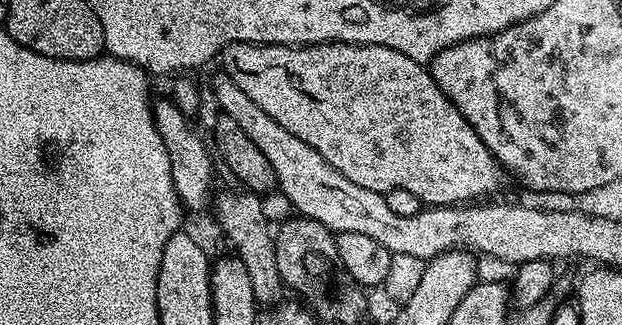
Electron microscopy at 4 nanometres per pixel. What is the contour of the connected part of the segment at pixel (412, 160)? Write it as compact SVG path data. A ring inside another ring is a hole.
M230 43L221 53L223 59L222 74L233 77L233 82L243 90L248 97L277 125L285 125L293 137L301 137L305 145L313 145L337 173L345 173L353 185L361 185L361 189L373 189L380 193L386 193L393 189L409 189L424 205L433 207L449 207L452 205L463 205L468 201L475 201L478 195L491 197L499 187L499 175L501 168L497 160L485 149L485 141L477 137L473 125L465 121L465 117L451 104L449 97L441 93L437 81L433 81L430 70L424 64L413 61L413 57L405 57L405 53L397 53L397 49L389 49L385 45L369 45L368 43L317 43L313 47L290 47L289 45L273 45L272 43Z

